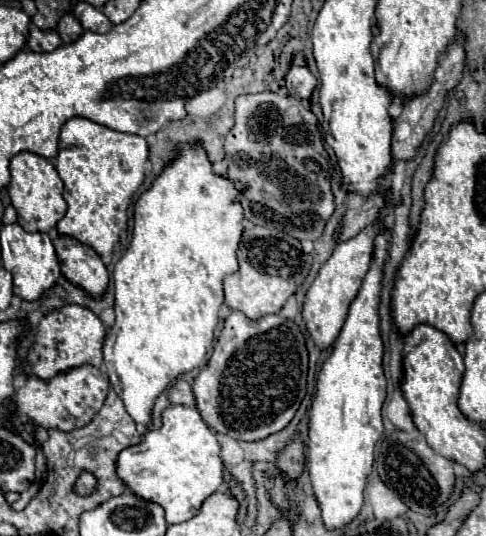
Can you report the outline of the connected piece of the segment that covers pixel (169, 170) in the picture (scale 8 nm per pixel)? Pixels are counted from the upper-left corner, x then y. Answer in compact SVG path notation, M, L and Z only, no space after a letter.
M182 145L180 157L172 161L136 201L132 241L114 269L116 323L104 339L104 369L136 423L150 425L156 397L164 393L180 373L188 373L206 363L218 325L218 309L224 303L222 281L226 275L238 271L236 249L242 237L242 219L244 213L242 205L238 205L238 191L228 179L212 171L212 163L202 147L192 149L190 145Z

